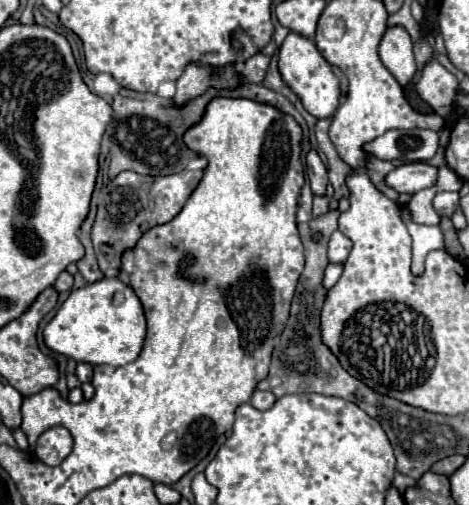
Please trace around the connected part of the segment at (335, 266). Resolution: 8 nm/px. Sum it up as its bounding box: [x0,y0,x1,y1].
[325,263,343,289]

